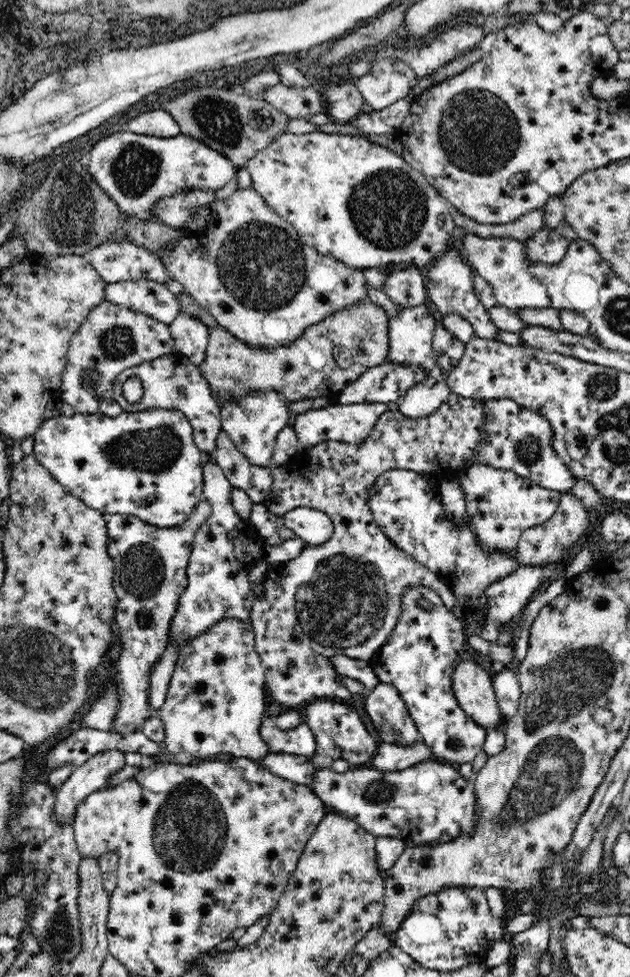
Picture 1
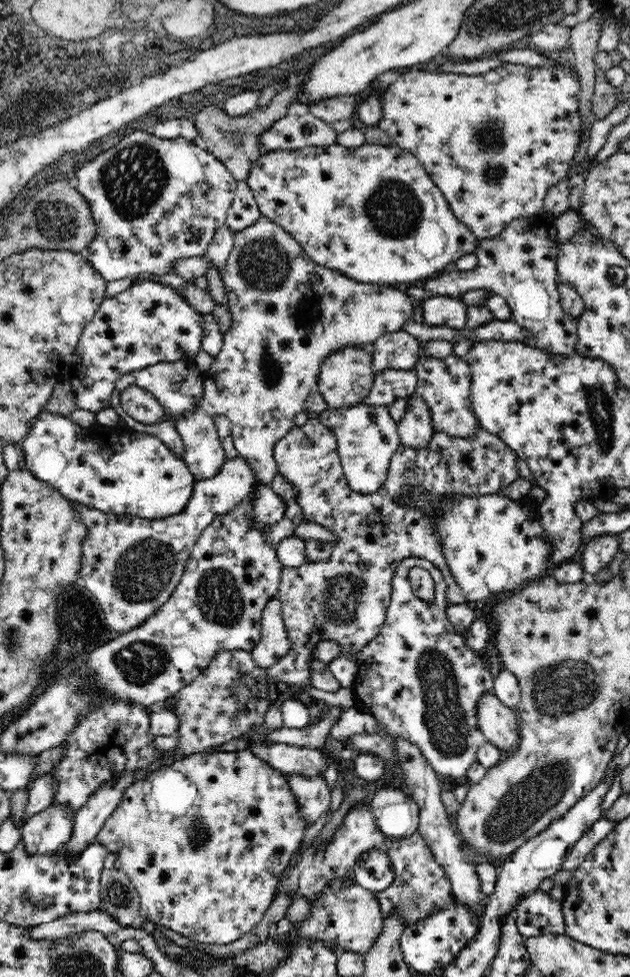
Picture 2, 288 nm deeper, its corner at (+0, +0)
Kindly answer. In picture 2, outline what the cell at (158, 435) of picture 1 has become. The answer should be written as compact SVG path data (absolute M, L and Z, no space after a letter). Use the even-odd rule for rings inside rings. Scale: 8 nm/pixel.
M46 408L32 420L30 432L18 442L18 448L22 450L26 468L32 476L58 490L70 502L80 502L106 514L134 514L146 520L164 520L166 516L174 516L184 510L196 486L196 476L190 472L188 464L180 460L158 434L140 434L130 428L118 430L118 426L108 428L100 424L80 428L70 418L56 416Z

